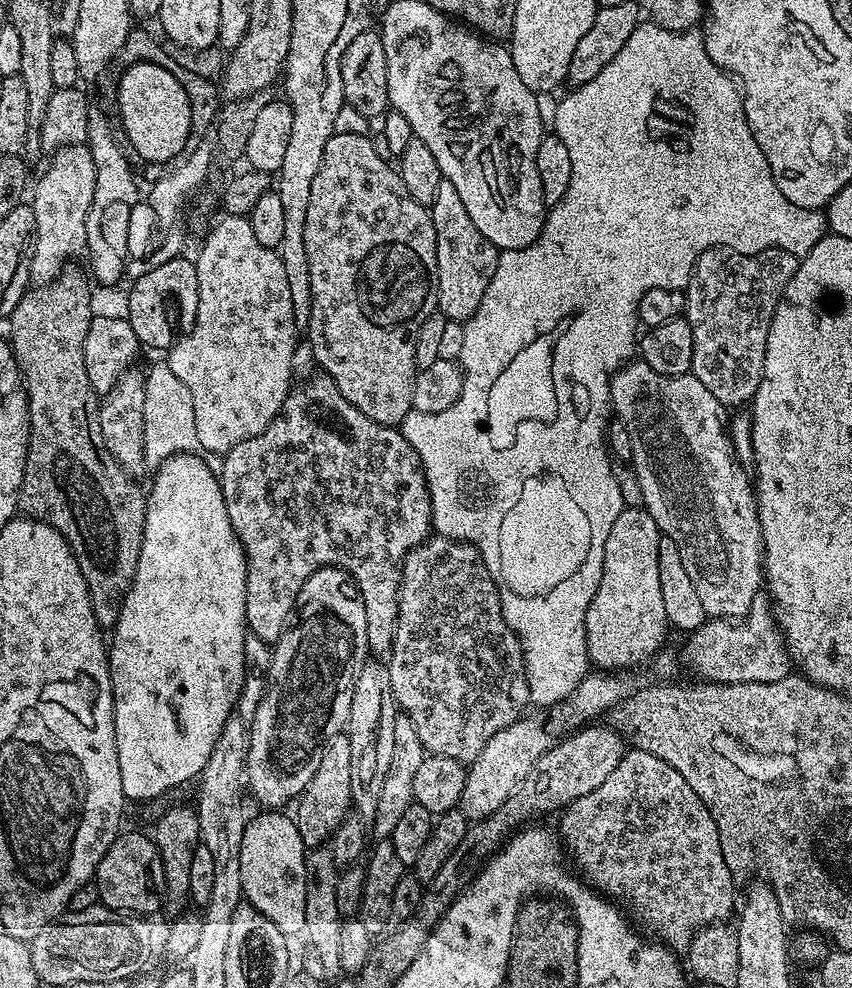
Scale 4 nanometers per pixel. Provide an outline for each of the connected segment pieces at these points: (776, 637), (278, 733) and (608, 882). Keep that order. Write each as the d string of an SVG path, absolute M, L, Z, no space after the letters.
M761 606L753 607L739 622L708 619L698 630L687 633L684 656L697 681L709 684L778 682L793 675L792 656L776 623L775 615Z
M323 568L310 574L296 599L294 619L272 648L262 702L258 702L258 710L246 732L246 788L252 791L261 809L283 809L283 804L291 805L304 793L318 770L318 762L322 762L322 750L345 731L356 679L369 656L366 606L351 576L341 568Z
M641 748L625 751L610 778L598 790L590 790L590 794L569 804L560 818L558 836L567 855L576 859L575 871L597 893L621 905L628 904L627 911L632 911L667 947L686 950L699 928L727 921L732 907L733 912L737 907L737 881L722 858L718 826L714 826L710 810L690 790L690 782L662 758Z

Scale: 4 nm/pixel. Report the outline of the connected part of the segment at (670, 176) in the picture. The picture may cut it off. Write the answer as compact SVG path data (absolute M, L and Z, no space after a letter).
M642 22L636 27L634 34L630 34L629 40L626 41L626 46L622 46L622 50L618 50L618 54L614 54L614 62L609 62L599 72L598 78L573 87L571 91L572 93L569 96L561 98L560 105L557 106L556 113L552 116L552 124L556 127L553 128L554 135L564 143L566 151L570 154L570 166L572 169L570 170L568 192L559 204L553 204L547 209L544 217L544 228L540 231L540 237L529 248L501 251L498 258L498 266L494 270L494 278L490 278L490 286L486 286L486 294L482 294L482 302L478 302L478 310L474 310L472 317L464 324L465 338L462 342L462 352L458 359L460 367L464 370L464 385L462 386L462 394L458 398L458 402L454 402L454 406L450 406L450 410L442 410L438 414L426 414L425 412L413 410L408 413L407 418L398 426L400 433L406 438L406 442L418 454L420 467L424 470L424 477L428 483L428 497L432 503L433 529L441 536L448 536L452 540L460 540L464 544L473 544L478 550L478 554L482 554L482 562L486 562L486 570L490 570L494 582L500 587L500 601L502 602L502 614L506 618L506 626L510 626L510 630L514 630L514 634L522 642L524 661L528 671L528 698L540 710L548 710L553 706L561 704L579 686L582 678L588 675L590 671L588 647L586 646L586 626L584 625L586 612L590 610L590 602L594 598L594 594L598 590L598 582L602 578L602 562L604 561L604 551L606 550L606 538L610 538L610 526L614 526L614 522L618 522L618 514L625 509L622 494L619 493L618 482L615 480L613 472L614 460L610 455L606 439L610 423L610 405L612 403L610 385L612 384L613 375L633 359L634 336L632 340L632 323L634 325L637 323L636 311L638 310L638 302L642 298L642 294L646 294L646 290L654 290L655 288L687 289L690 270L696 265L697 256L700 256L707 248L730 248L734 252L741 252L747 256L767 248L781 248L790 254L794 254L797 258L802 258L806 254L810 254L810 250L814 250L814 246L818 246L820 239L829 231L828 217L823 211L794 206L794 202L790 202L790 198L786 198L786 194L782 194L782 190L778 190L778 186L770 174L770 166L766 162L766 154L762 154L758 142L754 142L754 134L750 130L750 122L746 122L744 98L740 91L739 83L724 69L719 68L710 58L710 54L706 54L704 37L699 31L671 32L670 30L662 30L657 24Z

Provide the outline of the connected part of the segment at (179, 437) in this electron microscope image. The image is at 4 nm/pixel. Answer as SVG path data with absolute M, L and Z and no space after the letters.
M160 362L147 369L144 377L146 414L144 415L144 463L159 466L171 456L192 454L200 448L198 430L194 430L194 402L190 390L170 370L167 362Z

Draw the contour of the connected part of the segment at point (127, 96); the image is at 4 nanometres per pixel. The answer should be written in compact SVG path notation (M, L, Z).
M129 64L123 70L116 88L116 104L133 150L152 164L174 159L183 148L189 147L188 135L192 132L190 98L186 98L182 82L157 64Z

